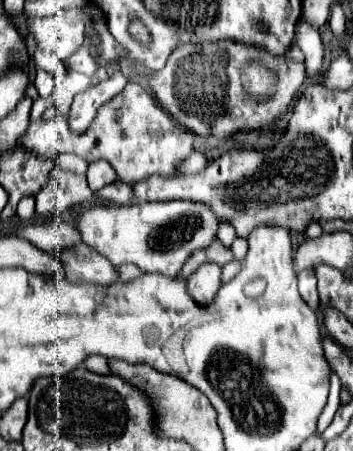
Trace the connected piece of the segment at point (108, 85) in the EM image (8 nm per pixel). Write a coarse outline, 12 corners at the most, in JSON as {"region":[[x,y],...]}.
{"region":[[116,75],[78,93],[68,113],[74,133],[84,133],[100,105],[126,85]]}

